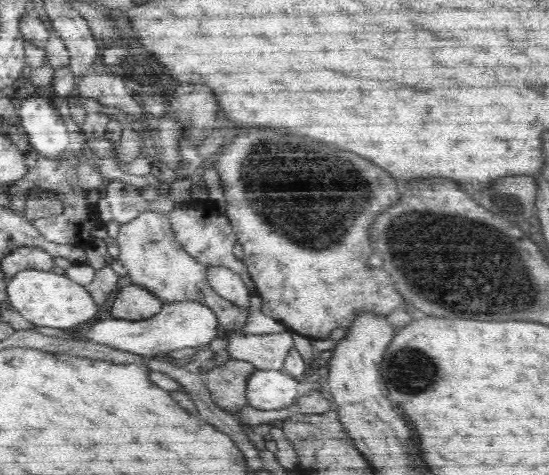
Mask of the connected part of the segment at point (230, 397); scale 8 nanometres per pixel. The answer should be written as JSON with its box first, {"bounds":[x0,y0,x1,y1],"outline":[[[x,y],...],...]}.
{"bounds":[204,355,258,412],"outline":[[[230,355],[223,365],[208,371],[204,376],[211,400],[224,410],[233,412],[247,405],[246,391],[249,378],[258,368],[253,363],[235,359]]]}

